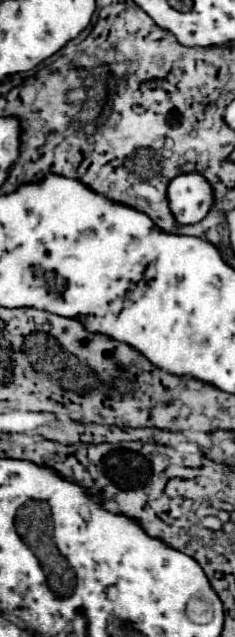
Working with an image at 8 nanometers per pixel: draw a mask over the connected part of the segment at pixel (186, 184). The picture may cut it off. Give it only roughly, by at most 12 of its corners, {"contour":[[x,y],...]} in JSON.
{"contour":[[201,173],[169,185],[169,205],[181,225],[199,223],[213,205]]}

